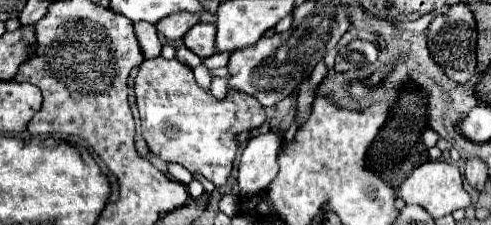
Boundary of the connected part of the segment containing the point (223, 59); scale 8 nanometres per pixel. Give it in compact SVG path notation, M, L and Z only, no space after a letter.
M215 52L211 58L207 58L207 60L203 60L203 64L207 66L207 68L223 68L223 66L227 66L229 64L229 56L231 56L231 52Z

